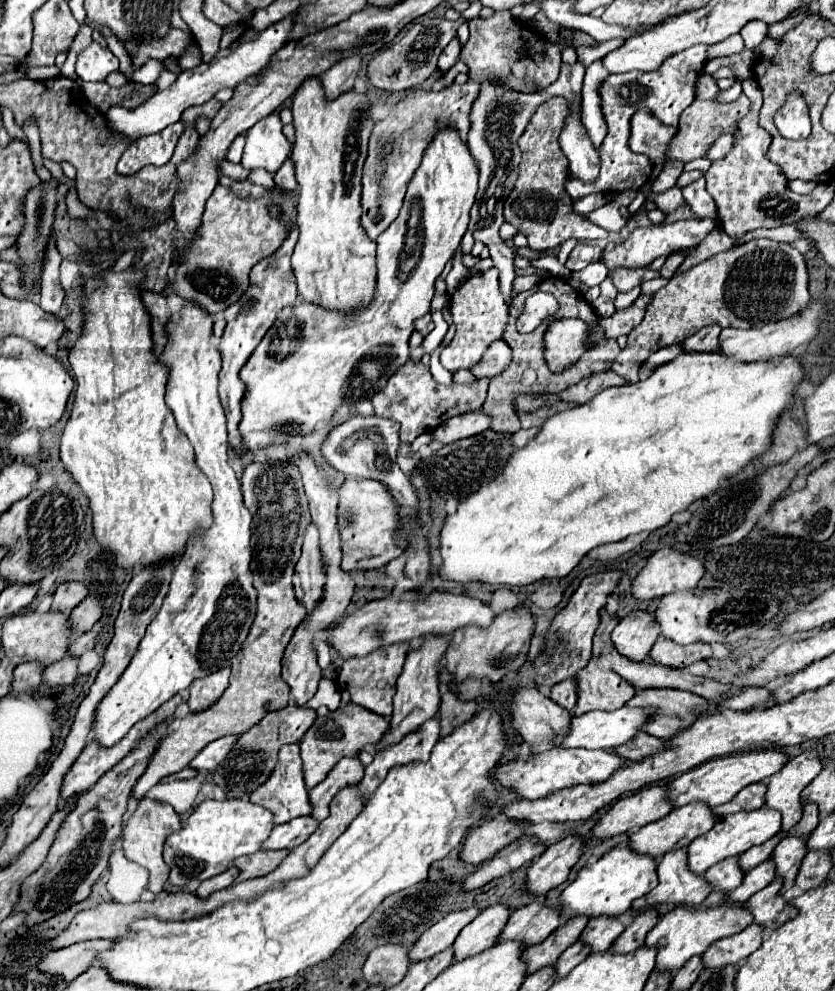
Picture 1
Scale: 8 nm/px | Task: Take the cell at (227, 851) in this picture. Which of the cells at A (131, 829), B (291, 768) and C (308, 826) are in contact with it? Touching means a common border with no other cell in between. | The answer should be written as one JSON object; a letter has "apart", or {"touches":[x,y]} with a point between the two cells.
{"A":{"touches":[162,851]},"B":{"touches":[265,809]},"C":{"touches":[267,837]}}

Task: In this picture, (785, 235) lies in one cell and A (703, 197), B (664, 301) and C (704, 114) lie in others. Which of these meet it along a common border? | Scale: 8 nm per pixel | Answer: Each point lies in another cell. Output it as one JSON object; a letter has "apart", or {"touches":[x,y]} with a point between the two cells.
{"A":"apart","B":{"touches":[780,241]},"C":"apart"}

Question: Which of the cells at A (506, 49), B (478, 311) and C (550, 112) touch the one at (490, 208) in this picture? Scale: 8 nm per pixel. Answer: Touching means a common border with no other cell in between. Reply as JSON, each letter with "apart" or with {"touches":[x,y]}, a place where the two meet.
{"A":{"touches":[539,88]},"B":{"touches":[499,283]},"C":{"touches":[520,149]}}

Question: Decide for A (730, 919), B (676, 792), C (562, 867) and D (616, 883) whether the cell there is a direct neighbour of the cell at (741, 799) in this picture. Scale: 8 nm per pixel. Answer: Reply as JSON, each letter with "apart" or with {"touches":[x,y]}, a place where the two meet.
{"A":"apart","B":{"touches":[739,792]},"C":"apart","D":"apart"}

